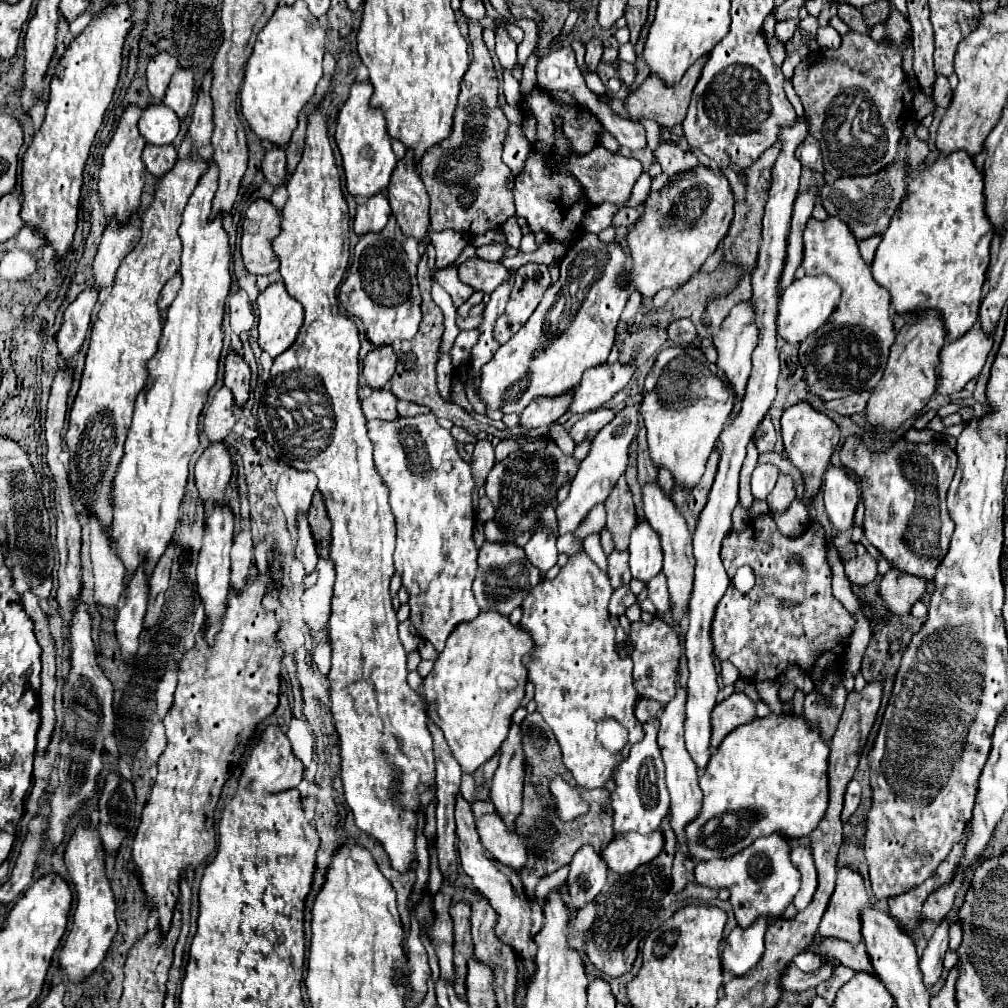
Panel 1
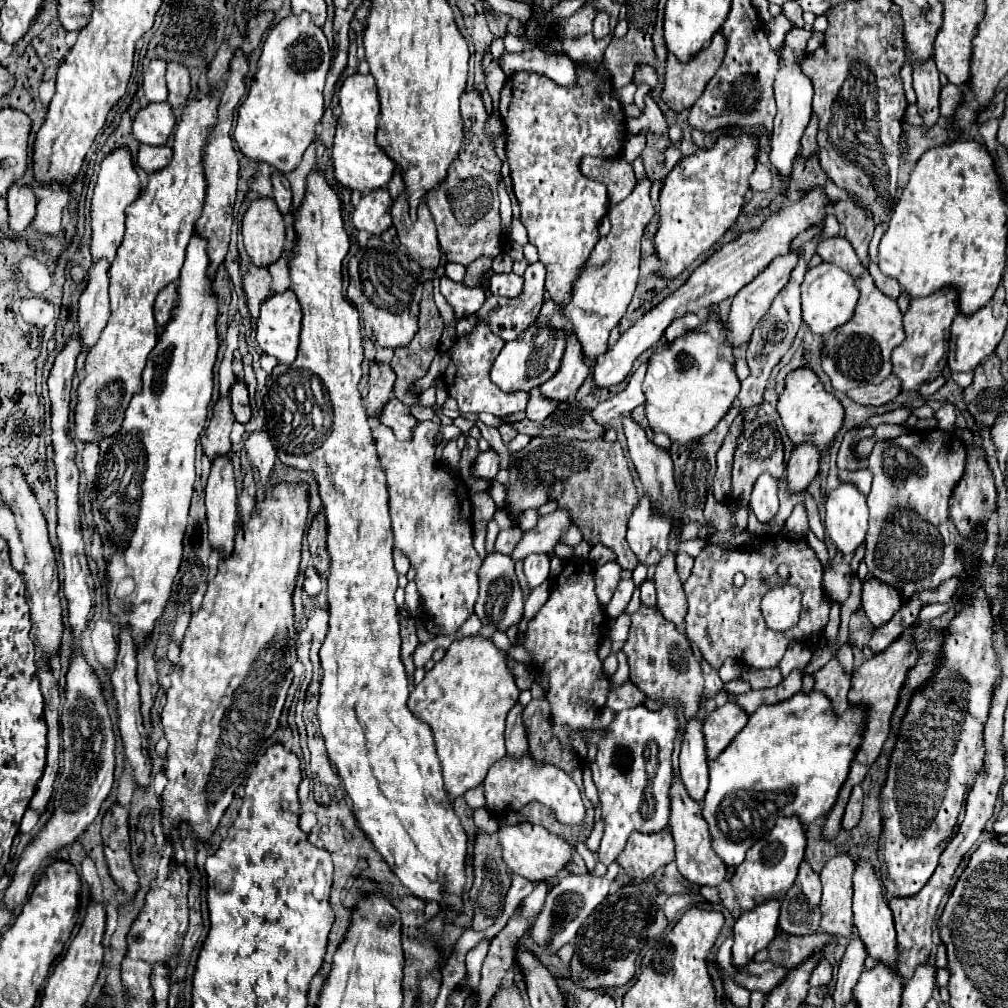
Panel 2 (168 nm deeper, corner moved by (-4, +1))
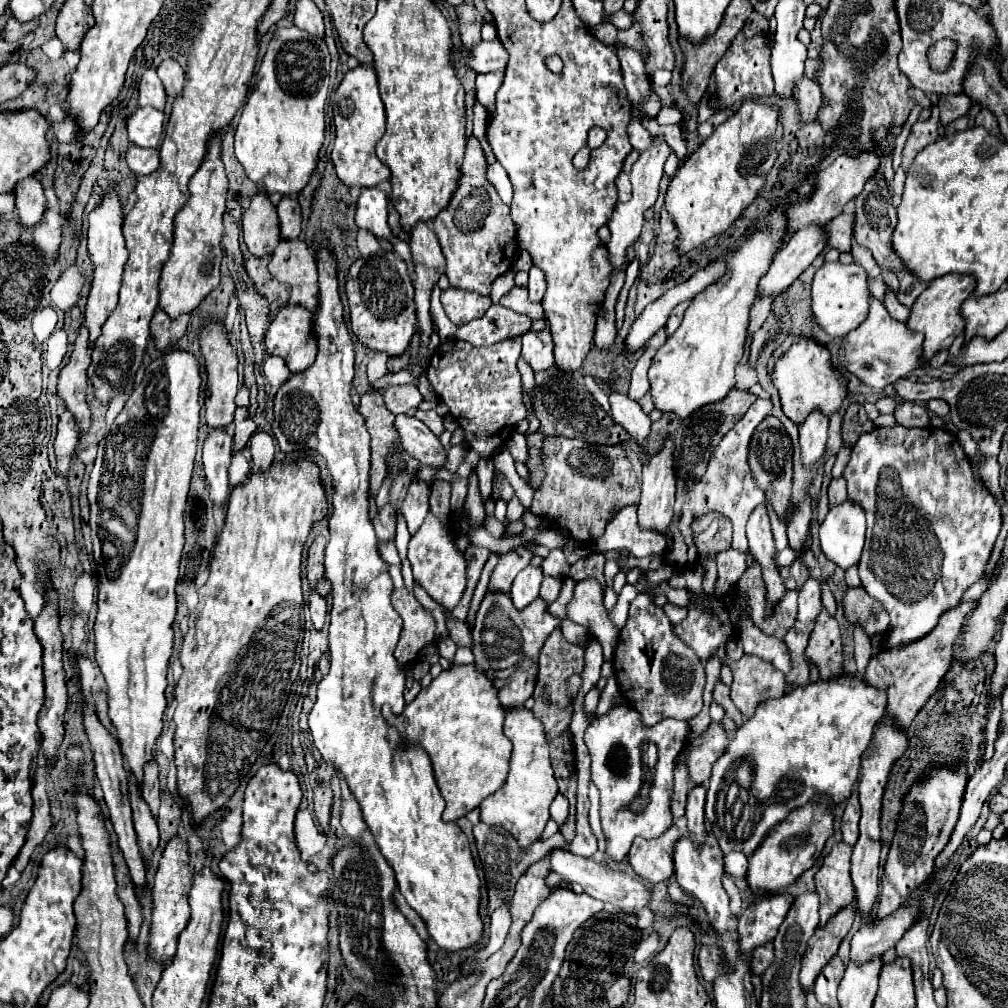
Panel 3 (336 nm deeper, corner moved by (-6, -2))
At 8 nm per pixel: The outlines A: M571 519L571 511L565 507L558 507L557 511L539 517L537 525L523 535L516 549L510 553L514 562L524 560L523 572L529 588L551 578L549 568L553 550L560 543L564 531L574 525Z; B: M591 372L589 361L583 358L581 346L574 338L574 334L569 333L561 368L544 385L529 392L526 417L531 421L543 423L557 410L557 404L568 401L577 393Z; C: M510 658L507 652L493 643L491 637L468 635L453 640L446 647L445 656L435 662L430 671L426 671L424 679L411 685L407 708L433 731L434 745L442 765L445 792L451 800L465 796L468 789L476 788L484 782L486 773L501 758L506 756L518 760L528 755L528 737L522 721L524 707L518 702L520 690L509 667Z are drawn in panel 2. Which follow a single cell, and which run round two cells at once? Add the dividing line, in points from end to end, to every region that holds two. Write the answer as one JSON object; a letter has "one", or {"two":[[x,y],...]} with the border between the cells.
{"A":{"two":[[552,554],[546,552],[532,553],[523,559]]},"B":{"two":[[540,387],[539,391],[556,404]]},"C":{"two":[[518,702],[506,715],[503,734],[506,755]]}}

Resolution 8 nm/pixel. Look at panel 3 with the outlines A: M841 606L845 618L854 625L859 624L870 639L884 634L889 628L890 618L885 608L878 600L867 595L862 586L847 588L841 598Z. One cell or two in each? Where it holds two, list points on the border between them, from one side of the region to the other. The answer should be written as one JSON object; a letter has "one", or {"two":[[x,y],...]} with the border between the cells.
{"A":"one"}

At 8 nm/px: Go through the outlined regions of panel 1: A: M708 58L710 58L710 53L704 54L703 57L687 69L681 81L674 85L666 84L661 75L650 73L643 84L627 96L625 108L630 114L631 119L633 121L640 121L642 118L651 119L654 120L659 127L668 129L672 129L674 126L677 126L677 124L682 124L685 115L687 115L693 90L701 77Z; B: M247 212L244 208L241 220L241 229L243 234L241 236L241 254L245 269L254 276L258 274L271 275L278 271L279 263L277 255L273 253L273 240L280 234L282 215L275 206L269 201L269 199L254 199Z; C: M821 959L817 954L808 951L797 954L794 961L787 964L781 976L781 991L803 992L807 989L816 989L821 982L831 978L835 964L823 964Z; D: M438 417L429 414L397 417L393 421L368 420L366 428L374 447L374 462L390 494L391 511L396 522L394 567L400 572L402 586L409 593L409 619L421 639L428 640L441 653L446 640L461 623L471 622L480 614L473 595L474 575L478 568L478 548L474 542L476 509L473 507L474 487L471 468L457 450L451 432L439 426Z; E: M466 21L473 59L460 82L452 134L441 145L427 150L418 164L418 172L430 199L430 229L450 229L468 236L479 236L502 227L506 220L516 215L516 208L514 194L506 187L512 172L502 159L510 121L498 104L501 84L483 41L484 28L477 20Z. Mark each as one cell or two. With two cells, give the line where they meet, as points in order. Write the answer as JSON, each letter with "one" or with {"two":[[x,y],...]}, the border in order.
{"A":"one","B":"one","C":{"two":[[794,961],[795,965],[805,972],[814,971],[822,963]]},"D":"one","E":"one"}

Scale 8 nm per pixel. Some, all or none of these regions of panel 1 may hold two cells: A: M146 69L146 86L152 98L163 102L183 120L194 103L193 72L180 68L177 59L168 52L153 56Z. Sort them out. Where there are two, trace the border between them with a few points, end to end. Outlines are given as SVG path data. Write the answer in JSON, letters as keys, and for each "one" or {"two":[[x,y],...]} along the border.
{"A":{"two":[[179,68],[169,78],[164,91],[163,101]]}}

